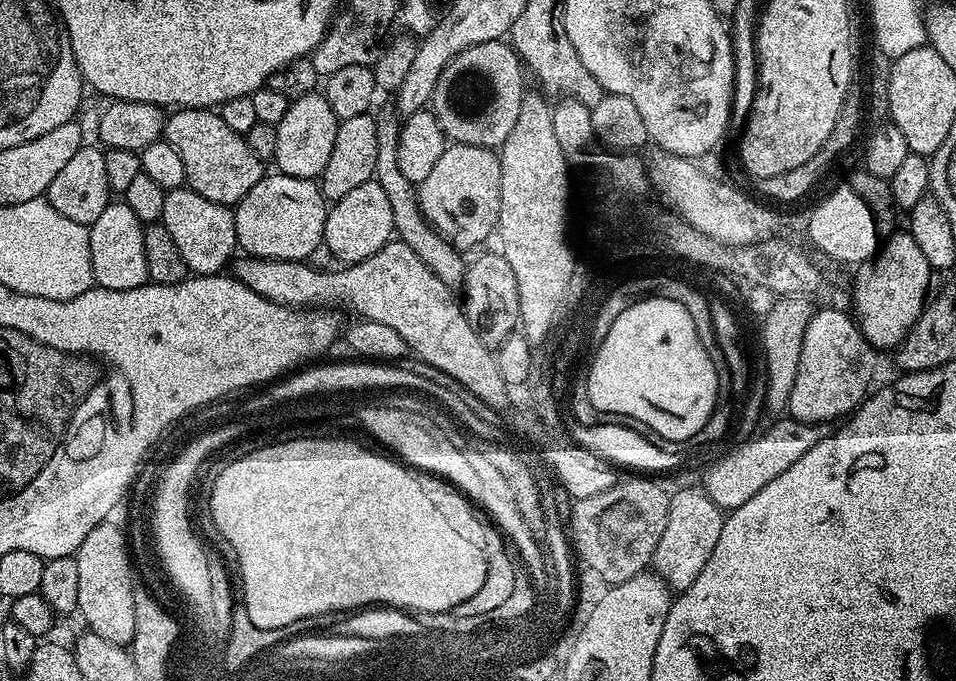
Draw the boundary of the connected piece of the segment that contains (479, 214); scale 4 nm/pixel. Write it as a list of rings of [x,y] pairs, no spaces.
[[[449,143],[442,158],[434,162],[427,178],[418,185],[420,209],[434,231],[457,249],[472,248],[497,231],[500,223],[500,158],[493,149]]]

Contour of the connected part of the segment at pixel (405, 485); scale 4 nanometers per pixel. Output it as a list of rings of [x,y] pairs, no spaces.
[[[349,438],[345,444],[331,444],[330,442],[302,442],[301,444],[289,444],[286,447],[277,450],[264,452],[260,456],[253,454],[240,454],[235,458],[236,464],[229,466],[227,472],[220,472],[216,476],[216,481],[212,484],[212,520],[216,523],[216,528],[220,531],[220,536],[226,543],[232,547],[232,552],[236,555],[236,560],[240,563],[240,584],[244,587],[244,597],[242,597],[243,606],[250,613],[250,622],[254,624],[257,630],[264,628],[288,628],[291,624],[296,624],[299,620],[308,620],[319,618],[324,613],[324,608],[348,608],[348,604],[356,604],[361,610],[367,609],[376,600],[396,600],[396,604],[416,604],[416,614],[426,614],[426,612],[440,612],[440,614],[451,613],[460,603],[474,598],[472,592],[475,588],[480,588],[480,579],[482,578],[482,562],[480,556],[474,555],[473,548],[464,548],[464,540],[454,540],[452,534],[448,534],[446,525],[440,521],[440,516],[434,514],[431,506],[426,506],[424,493],[416,489],[416,484],[408,481],[408,476],[400,473],[403,463],[395,459],[387,460],[384,456],[379,456],[376,452],[367,452],[362,445],[356,444],[356,440]]]

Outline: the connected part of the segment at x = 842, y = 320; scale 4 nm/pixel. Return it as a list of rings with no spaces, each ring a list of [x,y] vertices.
[[[825,307],[813,311],[806,326],[798,378],[794,378],[794,390],[790,390],[787,415],[793,420],[824,426],[827,420],[839,421],[855,412],[873,387],[876,356],[877,349],[868,344],[859,323],[848,312]]]

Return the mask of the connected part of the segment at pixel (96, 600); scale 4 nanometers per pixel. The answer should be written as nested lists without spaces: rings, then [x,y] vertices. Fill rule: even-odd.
[[[113,522],[96,524],[90,534],[78,546],[74,554],[78,562],[78,602],[79,615],[84,615],[87,627],[98,638],[106,638],[121,646],[131,645],[134,638],[134,594],[138,587],[134,579],[134,561],[130,551],[130,540],[125,529]]]

